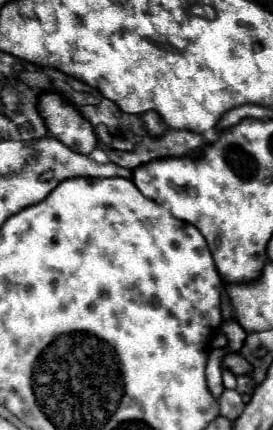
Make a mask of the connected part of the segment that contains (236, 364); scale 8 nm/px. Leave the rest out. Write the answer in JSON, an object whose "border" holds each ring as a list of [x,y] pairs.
{"border":[[[226,353],[222,367],[228,367],[234,375],[246,375],[248,371],[252,371],[252,365],[240,353]]]}

